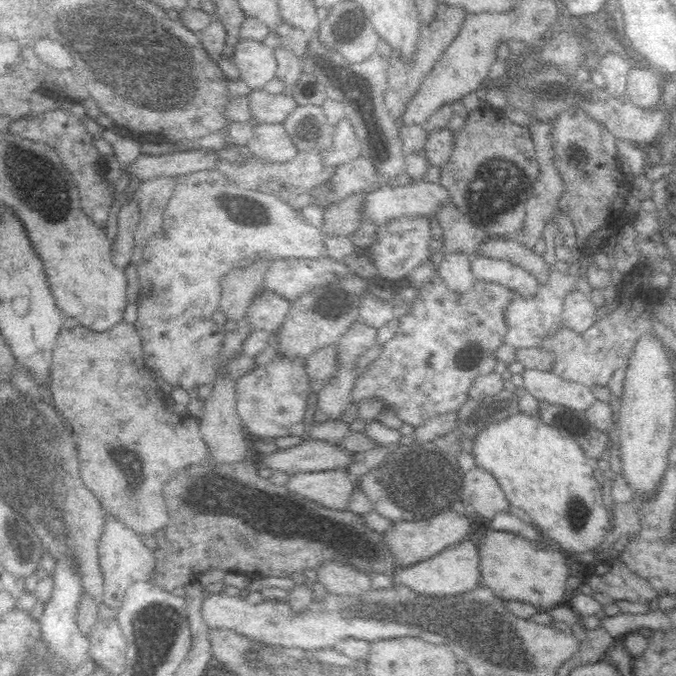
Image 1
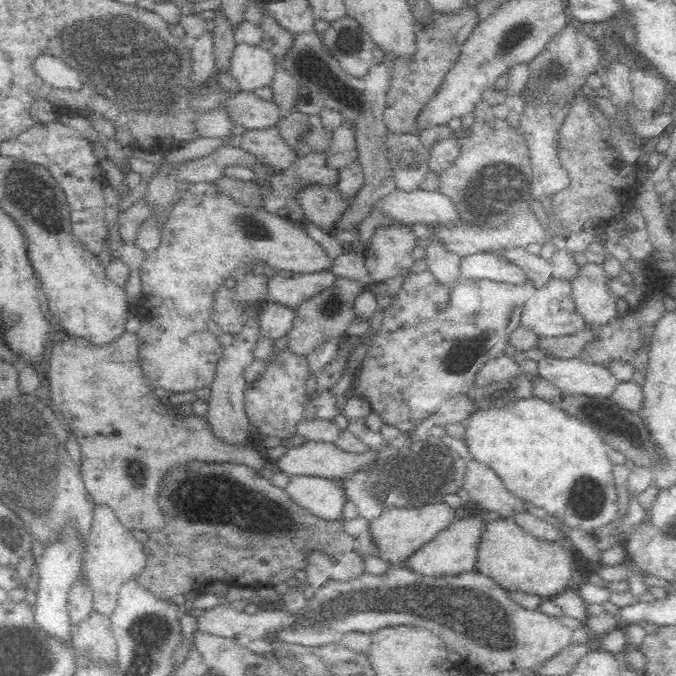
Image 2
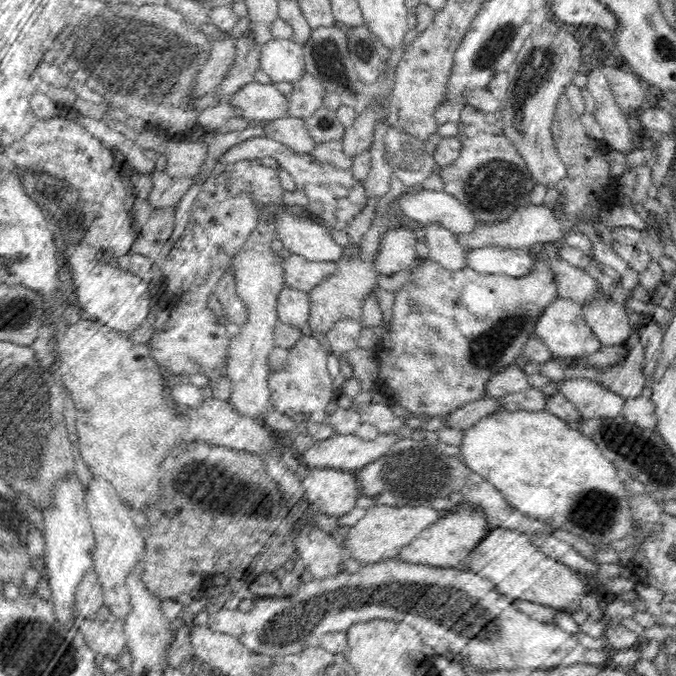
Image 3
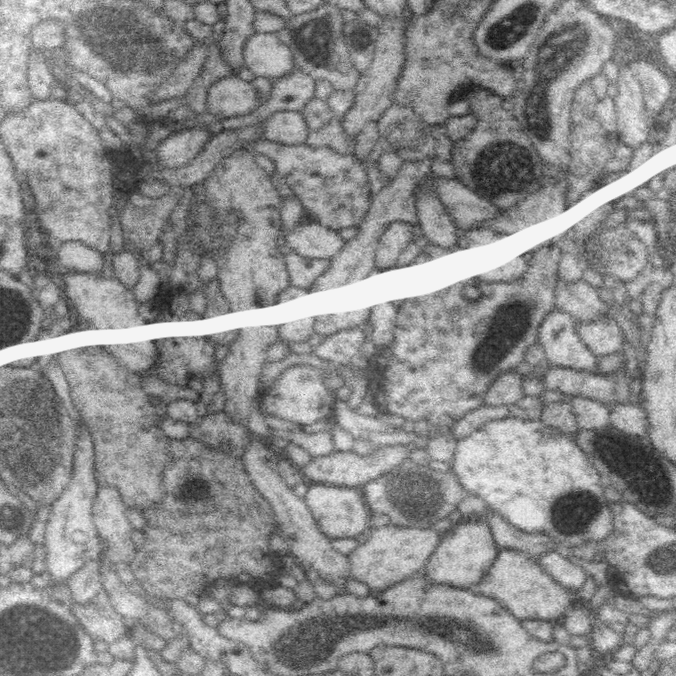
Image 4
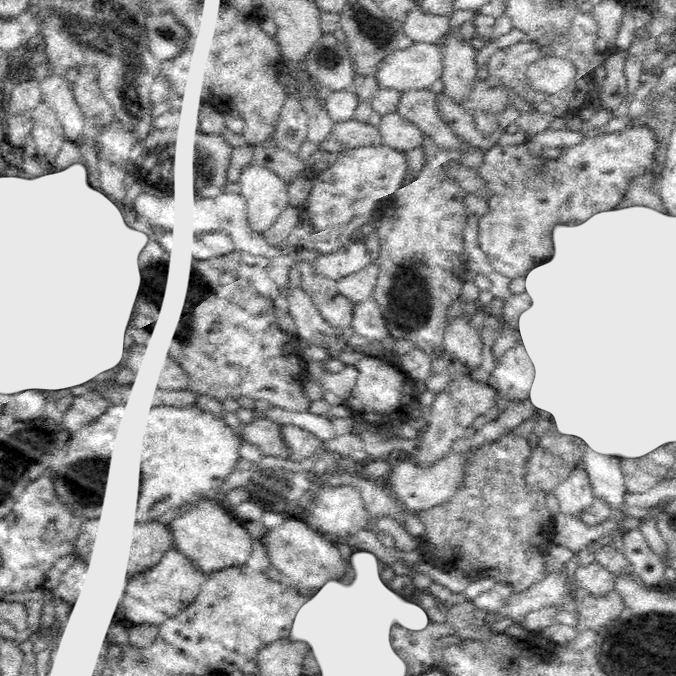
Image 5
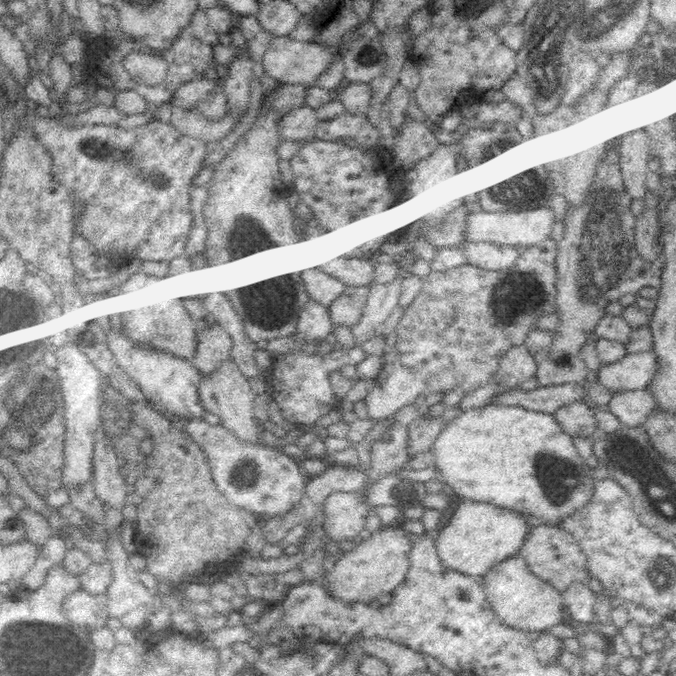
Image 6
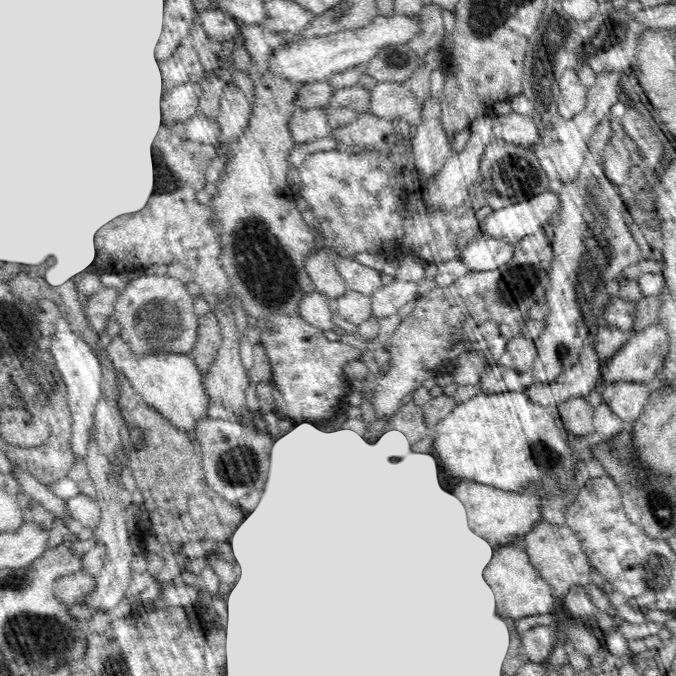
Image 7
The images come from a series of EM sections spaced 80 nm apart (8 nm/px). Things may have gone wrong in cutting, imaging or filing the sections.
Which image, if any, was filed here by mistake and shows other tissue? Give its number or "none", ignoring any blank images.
none

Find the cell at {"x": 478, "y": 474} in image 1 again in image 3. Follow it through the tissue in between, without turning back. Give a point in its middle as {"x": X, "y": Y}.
{"x": 478, "y": 493}

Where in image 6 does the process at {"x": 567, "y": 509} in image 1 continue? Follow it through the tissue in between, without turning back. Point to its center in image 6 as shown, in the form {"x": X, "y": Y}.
{"x": 501, "y": 455}

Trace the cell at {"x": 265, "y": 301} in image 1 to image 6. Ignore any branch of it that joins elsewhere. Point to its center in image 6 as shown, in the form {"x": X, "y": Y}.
{"x": 315, "y": 322}

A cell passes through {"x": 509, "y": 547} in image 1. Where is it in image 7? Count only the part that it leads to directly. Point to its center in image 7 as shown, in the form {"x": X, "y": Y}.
{"x": 511, "y": 588}

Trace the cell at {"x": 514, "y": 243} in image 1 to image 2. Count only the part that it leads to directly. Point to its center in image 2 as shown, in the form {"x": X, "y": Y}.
{"x": 562, "y": 265}

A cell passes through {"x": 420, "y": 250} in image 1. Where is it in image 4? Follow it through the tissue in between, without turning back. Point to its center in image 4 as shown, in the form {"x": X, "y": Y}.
{"x": 398, "y": 236}

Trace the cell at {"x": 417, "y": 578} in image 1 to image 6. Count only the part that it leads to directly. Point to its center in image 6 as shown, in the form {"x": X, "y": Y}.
{"x": 478, "y": 536}

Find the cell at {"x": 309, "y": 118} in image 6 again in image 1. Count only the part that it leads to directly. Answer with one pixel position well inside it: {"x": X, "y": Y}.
{"x": 270, "y": 142}

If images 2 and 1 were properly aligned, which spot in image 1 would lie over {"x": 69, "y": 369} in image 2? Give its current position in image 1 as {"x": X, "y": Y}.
{"x": 71, "y": 359}

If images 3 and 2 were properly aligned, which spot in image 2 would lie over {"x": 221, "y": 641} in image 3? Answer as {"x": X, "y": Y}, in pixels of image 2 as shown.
{"x": 221, "y": 642}

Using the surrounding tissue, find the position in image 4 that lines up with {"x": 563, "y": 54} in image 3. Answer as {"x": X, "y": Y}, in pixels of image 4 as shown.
{"x": 589, "y": 39}

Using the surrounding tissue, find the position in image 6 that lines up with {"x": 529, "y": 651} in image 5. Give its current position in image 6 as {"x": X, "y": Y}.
{"x": 157, "y": 658}

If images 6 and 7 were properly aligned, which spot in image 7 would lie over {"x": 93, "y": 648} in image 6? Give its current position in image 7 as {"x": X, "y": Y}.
{"x": 88, "y": 635}

